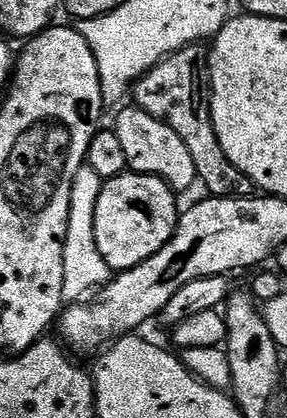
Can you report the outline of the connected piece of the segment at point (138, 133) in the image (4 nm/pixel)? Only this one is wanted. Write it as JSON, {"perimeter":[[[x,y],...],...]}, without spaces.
{"perimeter":[[[129,106],[118,116],[118,121],[112,124],[112,131],[116,138],[120,138],[120,146],[124,149],[127,169],[131,172],[139,172],[145,176],[159,176],[175,193],[183,194],[196,184],[196,162],[192,162],[192,154],[188,154],[188,146],[180,142],[180,137],[172,126],[164,126],[152,114],[148,114],[143,108]]]}

